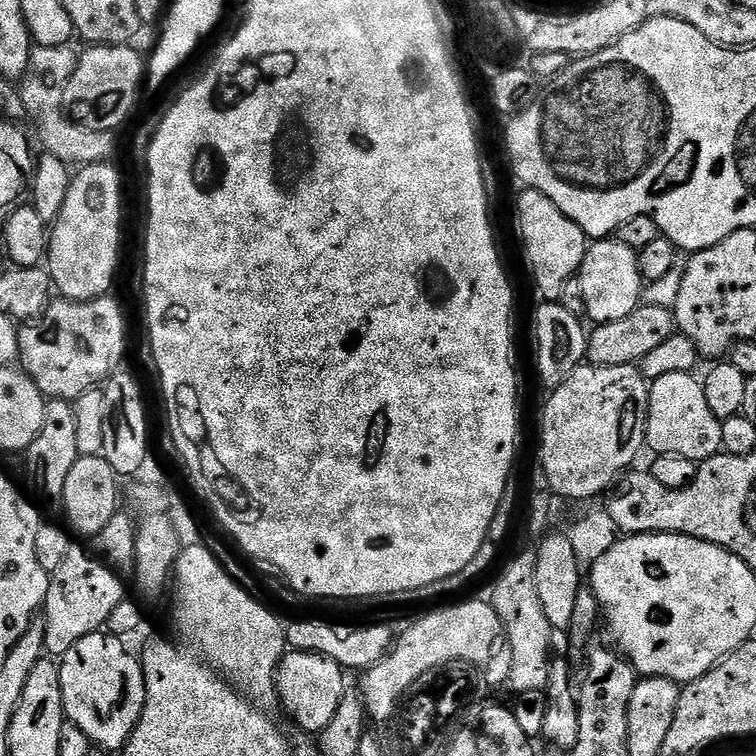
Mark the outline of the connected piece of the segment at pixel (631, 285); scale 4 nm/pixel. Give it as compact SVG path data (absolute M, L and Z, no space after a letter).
M596 238L589 243L588 253L582 262L578 278L582 282L582 298L586 302L587 319L592 319L593 325L606 322L618 322L618 318L626 318L642 304L642 293L645 281L640 274L640 258L637 249L623 244L615 238Z

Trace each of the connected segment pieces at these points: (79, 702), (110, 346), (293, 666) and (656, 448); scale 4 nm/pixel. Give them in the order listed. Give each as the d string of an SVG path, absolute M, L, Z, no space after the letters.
M103 631L90 634L70 650L59 661L60 681L62 682L62 702L67 723L78 726L86 738L97 749L104 752L119 753L126 746L130 734L134 734L134 726L138 726L138 718L142 718L142 706L146 702L146 682L144 681L144 665L128 653L128 648L123 639Z
M114 297L53 299L43 316L19 329L19 363L45 398L75 401L86 390L103 385L121 367L128 332L124 329L124 312Z
M289 651L280 659L280 664L276 668L276 693L280 696L280 706L286 713L287 719L309 734L318 734L326 726L330 726L334 714L338 714L338 706L346 691L344 676L346 676L345 669L341 668L338 662L327 660L324 656L313 652Z
M683 372L662 374L662 378L651 381L644 443L652 454L682 454L682 458L703 462L721 451L722 422L713 414L710 406L706 406L703 383L694 377L692 372Z

